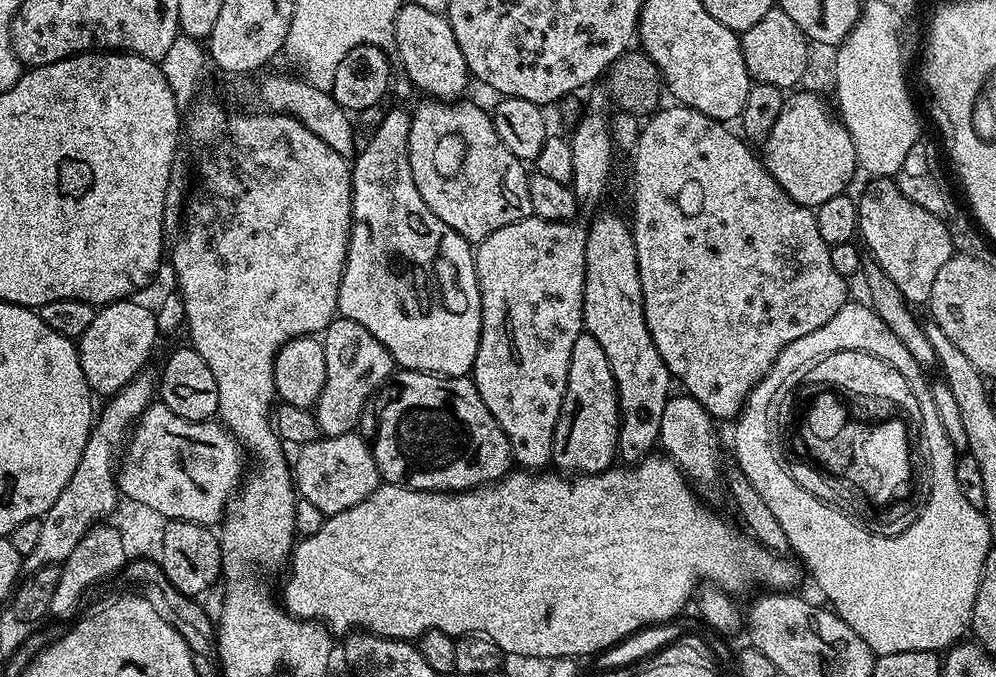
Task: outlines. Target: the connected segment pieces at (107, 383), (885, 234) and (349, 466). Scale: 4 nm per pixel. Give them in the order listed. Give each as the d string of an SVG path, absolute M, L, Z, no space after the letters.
M139 299L115 300L97 311L86 334L78 341L82 374L86 374L88 387L97 397L107 398L135 380L145 371L144 363L152 356L156 344L156 314L151 307L139 304Z
M876 178L872 185L858 196L860 206L859 239L864 239L863 247L873 256L875 267L881 268L898 286L909 305L927 305L930 290L934 290L934 278L938 270L954 254L947 223L941 217L922 210L915 202L910 202L902 190L898 190L895 179Z
M353 430L341 436L324 436L299 445L300 452L294 456L294 483L299 499L318 506L325 517L338 514L342 510L350 510L350 506L358 506L380 487L382 481L380 471L374 462L371 443Z

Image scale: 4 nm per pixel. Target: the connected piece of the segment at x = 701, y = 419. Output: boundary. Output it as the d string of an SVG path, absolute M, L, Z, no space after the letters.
M687 394L679 395L669 395L666 407L662 409L662 426L658 429L659 447L663 455L679 466L689 481L697 485L712 484L722 476L720 440L716 437L717 421L705 410L702 402Z

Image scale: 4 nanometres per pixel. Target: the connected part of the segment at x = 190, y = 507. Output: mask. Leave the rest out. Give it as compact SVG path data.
M153 402L140 415L126 441L116 473L116 487L120 489L123 499L158 510L167 521L181 520L216 526L223 521L228 501L236 495L242 483L246 472L244 460L244 449L223 424L215 419L190 422L186 418L178 418L178 414L174 414L174 410L165 404Z

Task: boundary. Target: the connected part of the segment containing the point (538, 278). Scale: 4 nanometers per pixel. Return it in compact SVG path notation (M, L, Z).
M531 215L510 226L502 226L502 230L494 230L494 234L479 241L474 248L477 284L481 290L481 332L476 361L473 363L470 376L476 381L476 389L482 402L486 402L486 410L490 410L490 414L494 414L498 426L502 426L512 451L513 461L524 470L544 470L552 464L554 430L566 394L566 382L570 374L570 354L574 351L574 342L578 342L578 338L584 332L584 275L586 274L586 238L588 233L578 225L579 223L570 220L554 222Z

